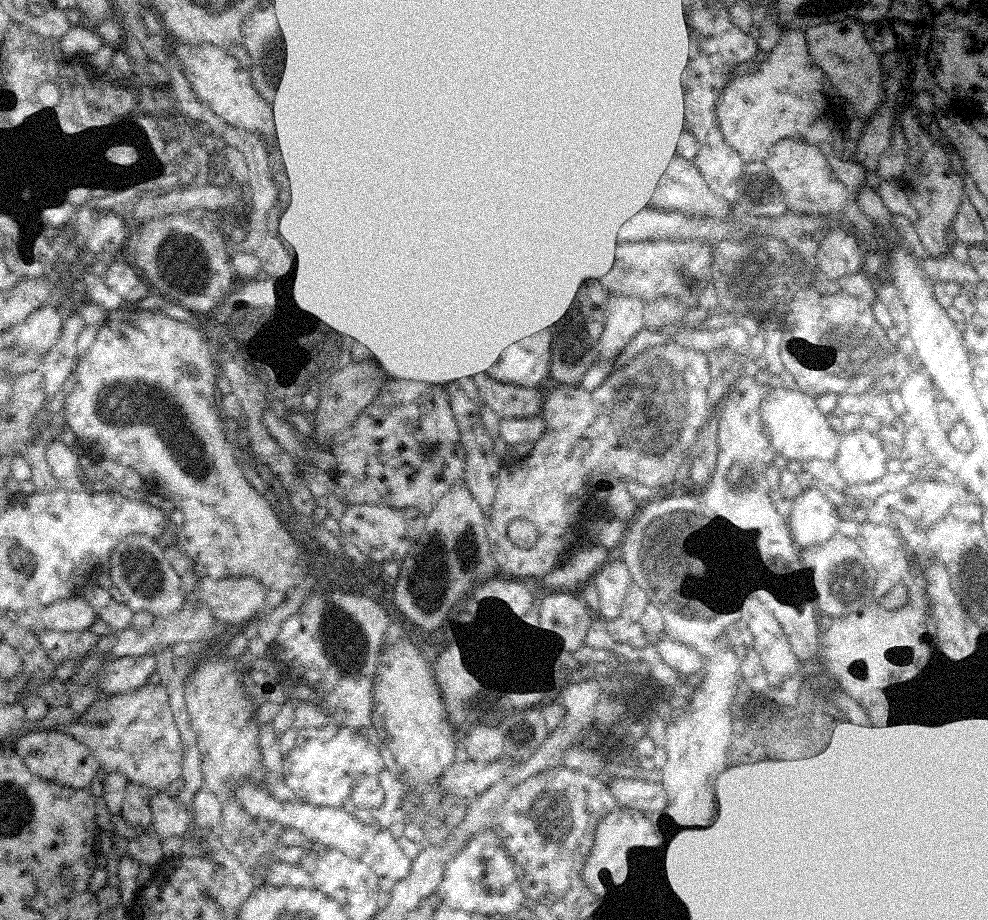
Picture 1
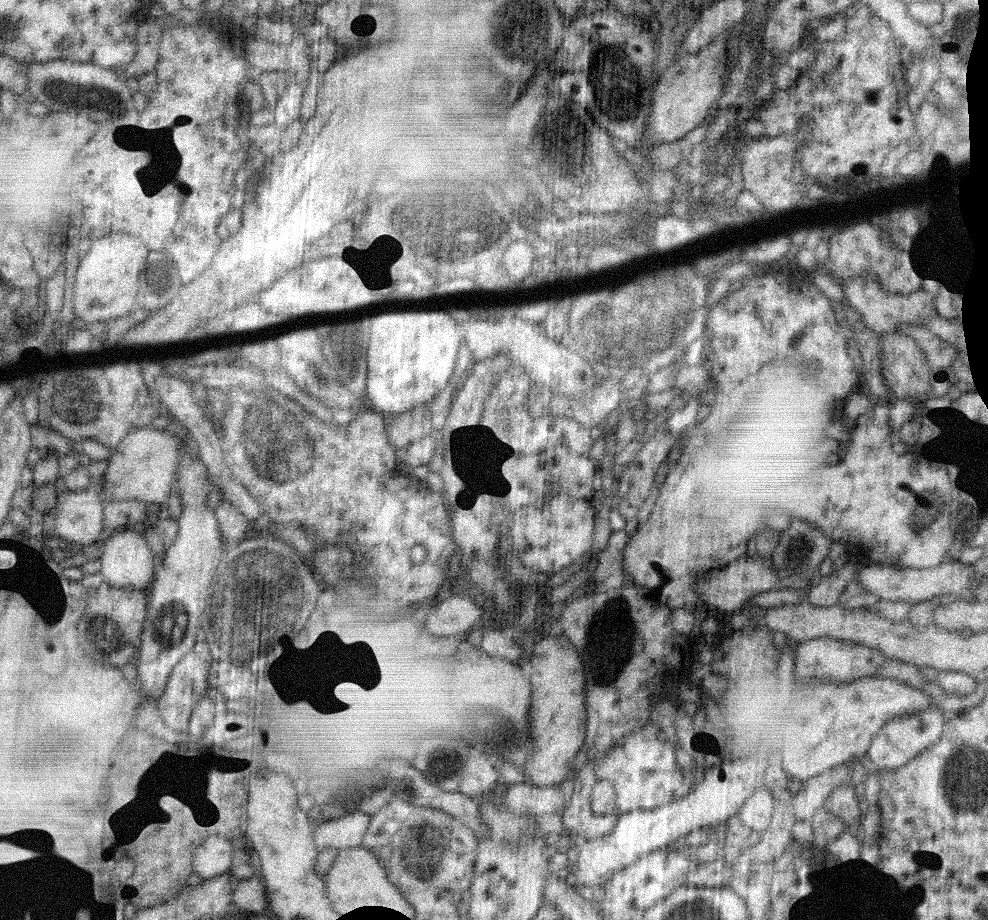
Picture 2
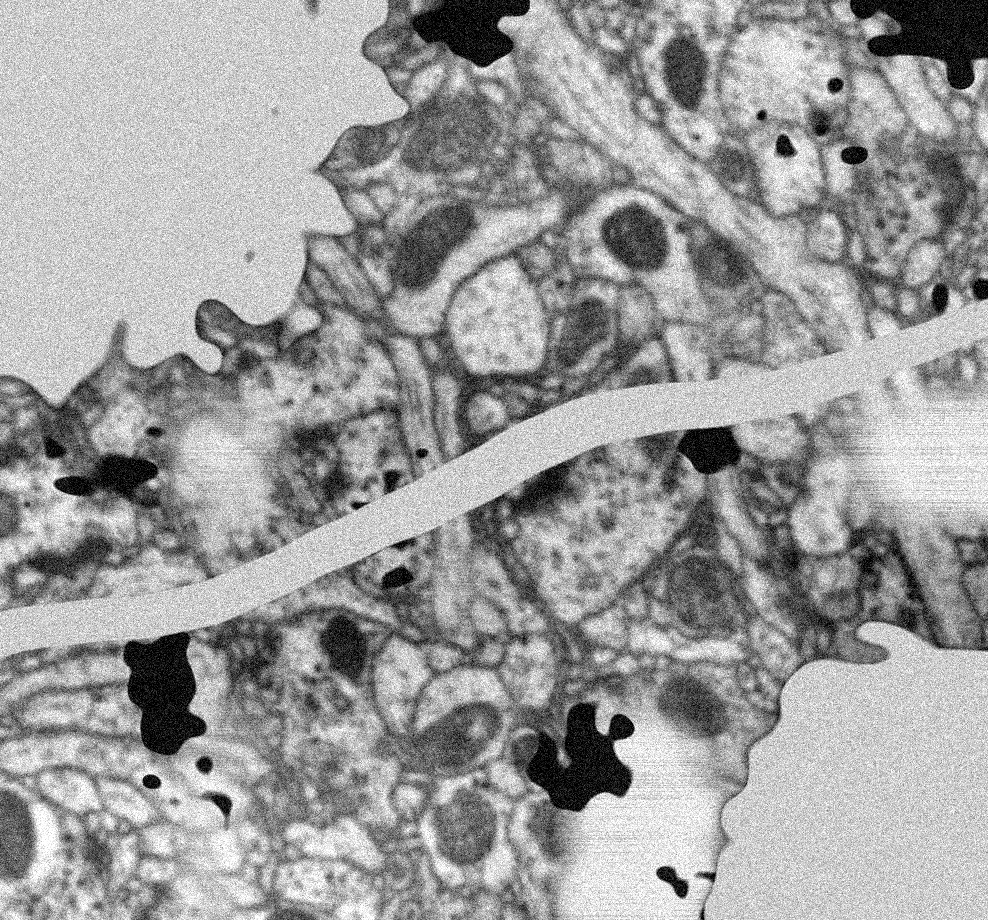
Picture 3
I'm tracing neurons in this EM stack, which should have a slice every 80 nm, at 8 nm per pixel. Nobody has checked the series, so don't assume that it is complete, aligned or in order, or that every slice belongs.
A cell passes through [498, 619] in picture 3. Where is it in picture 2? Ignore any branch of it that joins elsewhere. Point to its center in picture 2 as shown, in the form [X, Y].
[453, 617]

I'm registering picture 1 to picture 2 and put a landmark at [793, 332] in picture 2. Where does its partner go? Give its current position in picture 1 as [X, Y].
[124, 364]

